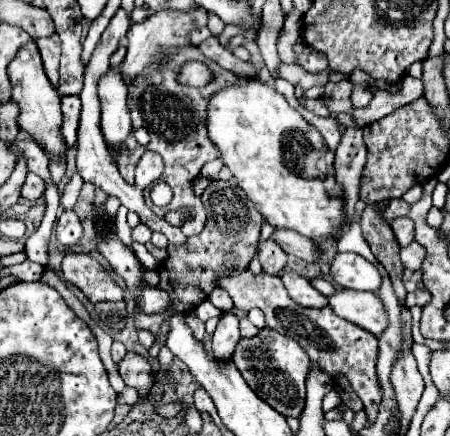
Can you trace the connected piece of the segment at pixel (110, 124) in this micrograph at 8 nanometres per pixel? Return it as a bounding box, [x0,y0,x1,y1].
[99,68,131,146]

